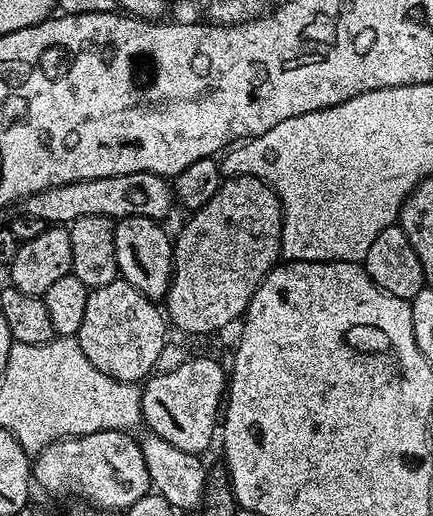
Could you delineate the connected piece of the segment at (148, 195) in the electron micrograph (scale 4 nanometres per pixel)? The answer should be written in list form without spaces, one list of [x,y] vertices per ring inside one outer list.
[[[134,173],[113,175],[105,179],[85,179],[46,189],[26,198],[21,209],[29,215],[37,215],[37,219],[46,221],[52,226],[67,227],[77,219],[85,219],[85,215],[101,215],[112,219],[144,217],[162,222],[163,217],[170,215],[171,205],[173,206],[173,185],[168,178],[158,177],[152,173]]]

